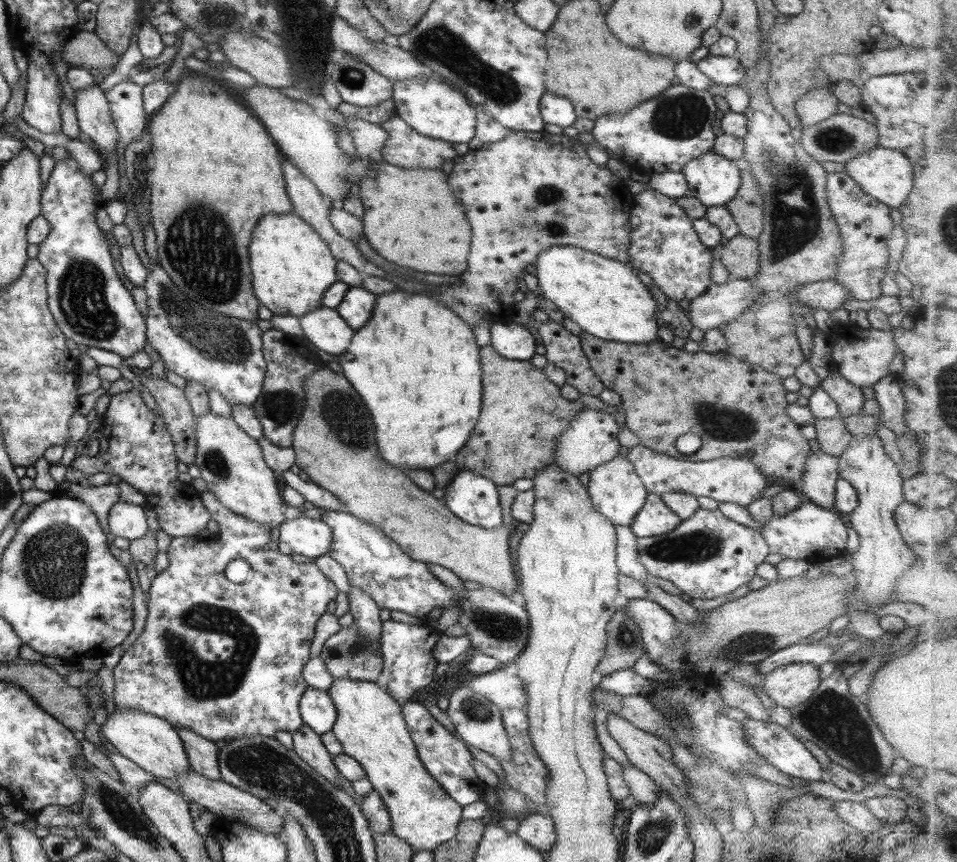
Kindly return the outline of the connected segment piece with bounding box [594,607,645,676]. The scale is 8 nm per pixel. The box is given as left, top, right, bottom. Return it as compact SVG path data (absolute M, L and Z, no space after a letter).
M617 607L605 626L605 654L597 662L594 672L608 676L617 670L632 669L637 658L645 654L637 623Z

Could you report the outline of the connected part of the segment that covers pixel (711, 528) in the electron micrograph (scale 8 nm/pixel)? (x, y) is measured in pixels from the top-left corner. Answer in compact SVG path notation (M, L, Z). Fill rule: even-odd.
M698 508L695 514L680 521L674 530L666 534L636 538L635 551L637 551L639 563L645 567L647 576L651 579L657 577L669 581L691 599L709 600L709 598L723 596L732 592L735 588L747 584L753 578L757 564L763 562L763 558L768 553L768 547L759 531L741 526L725 518L725 515L717 509L709 511Z

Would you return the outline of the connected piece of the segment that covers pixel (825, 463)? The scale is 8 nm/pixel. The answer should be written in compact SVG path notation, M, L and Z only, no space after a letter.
M817 448L809 453L806 459L801 479L796 490L799 494L805 494L809 502L827 510L834 509L835 482L838 480L838 458L819 451Z

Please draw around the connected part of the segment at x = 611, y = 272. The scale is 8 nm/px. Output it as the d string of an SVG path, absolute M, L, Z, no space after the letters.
M549 246L535 258L537 289L543 297L553 302L563 317L570 318L580 330L601 340L625 344L647 344L659 340L657 336L657 303L646 287L637 279L631 267L586 250L570 246Z

